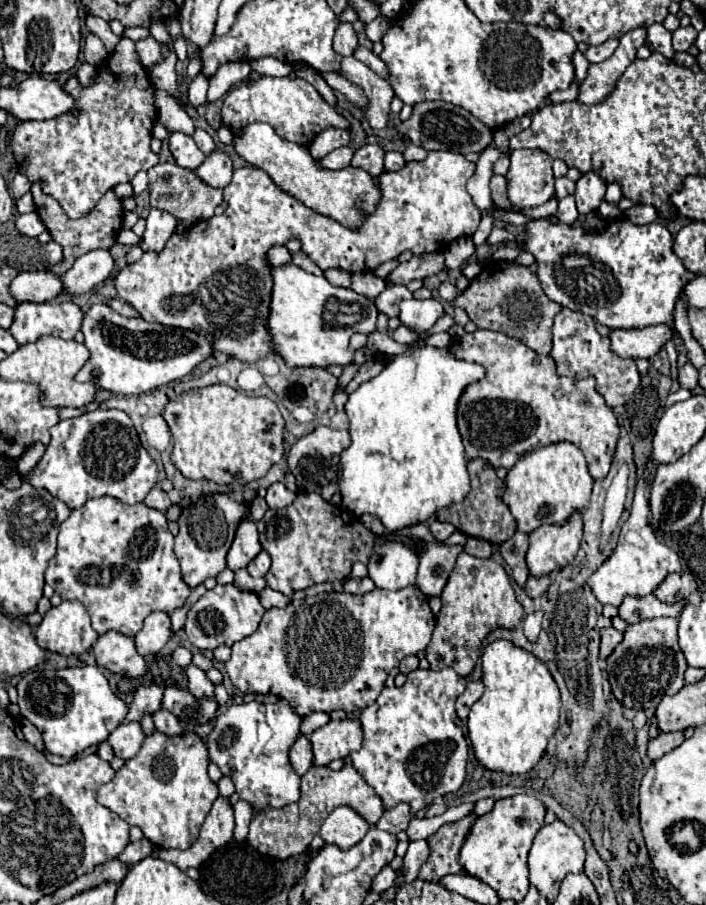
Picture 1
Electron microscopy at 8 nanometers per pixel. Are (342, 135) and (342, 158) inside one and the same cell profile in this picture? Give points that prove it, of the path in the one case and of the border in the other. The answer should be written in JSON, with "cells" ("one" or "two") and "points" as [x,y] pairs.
{"cells":"two","points":[[316,160],[323,158],[324,156],[326,156],[326,154],[332,152],[332,150],[336,150],[336,148],[341,148],[345,145],[352,145]]}

